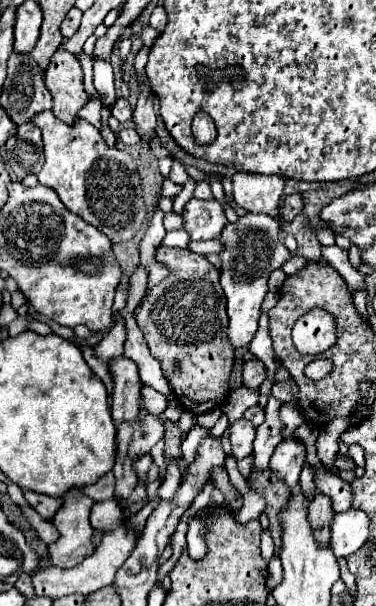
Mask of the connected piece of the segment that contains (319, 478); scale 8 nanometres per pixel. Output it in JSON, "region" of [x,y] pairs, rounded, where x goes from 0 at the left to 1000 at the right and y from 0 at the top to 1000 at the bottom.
{"region":[[[835,776],[835,795],[851,812],[872,815],[883,822],[883,838],[888,845],[915,845],[936,838],[936,805],[920,792],[888,782],[862,782]]]}

